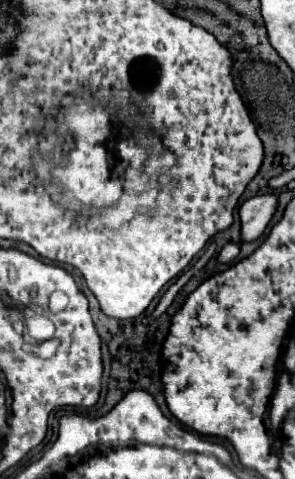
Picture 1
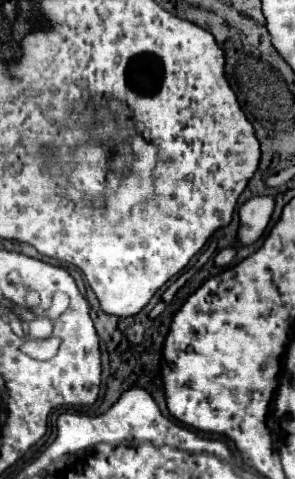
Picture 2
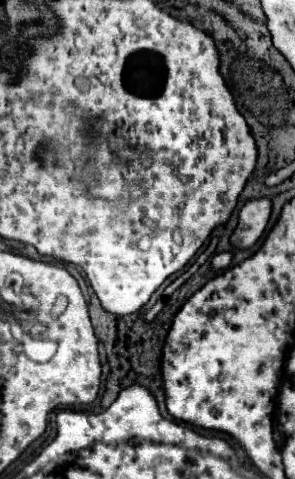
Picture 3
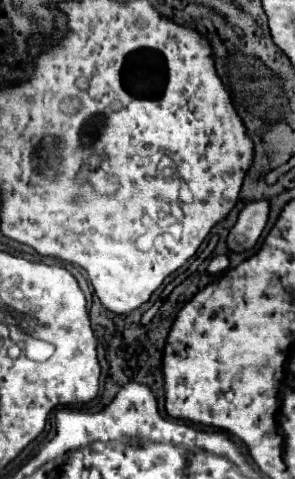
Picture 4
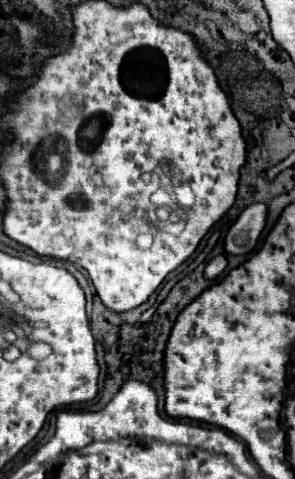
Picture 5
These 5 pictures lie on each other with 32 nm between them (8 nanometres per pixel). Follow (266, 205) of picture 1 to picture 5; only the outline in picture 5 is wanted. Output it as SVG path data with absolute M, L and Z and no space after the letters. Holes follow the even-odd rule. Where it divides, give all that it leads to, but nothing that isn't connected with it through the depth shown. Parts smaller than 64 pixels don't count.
M250 204L230 226L224 238L224 252L230 256L244 256L252 252L260 232L264 230L266 212L266 204Z

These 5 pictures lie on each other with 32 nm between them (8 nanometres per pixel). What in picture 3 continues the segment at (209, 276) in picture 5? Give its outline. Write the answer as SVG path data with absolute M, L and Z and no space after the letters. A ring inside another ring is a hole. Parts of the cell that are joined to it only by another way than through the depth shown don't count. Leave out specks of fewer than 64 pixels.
M222 252L222 254L216 254L210 262L210 268L212 270L226 270L232 262L232 252Z

